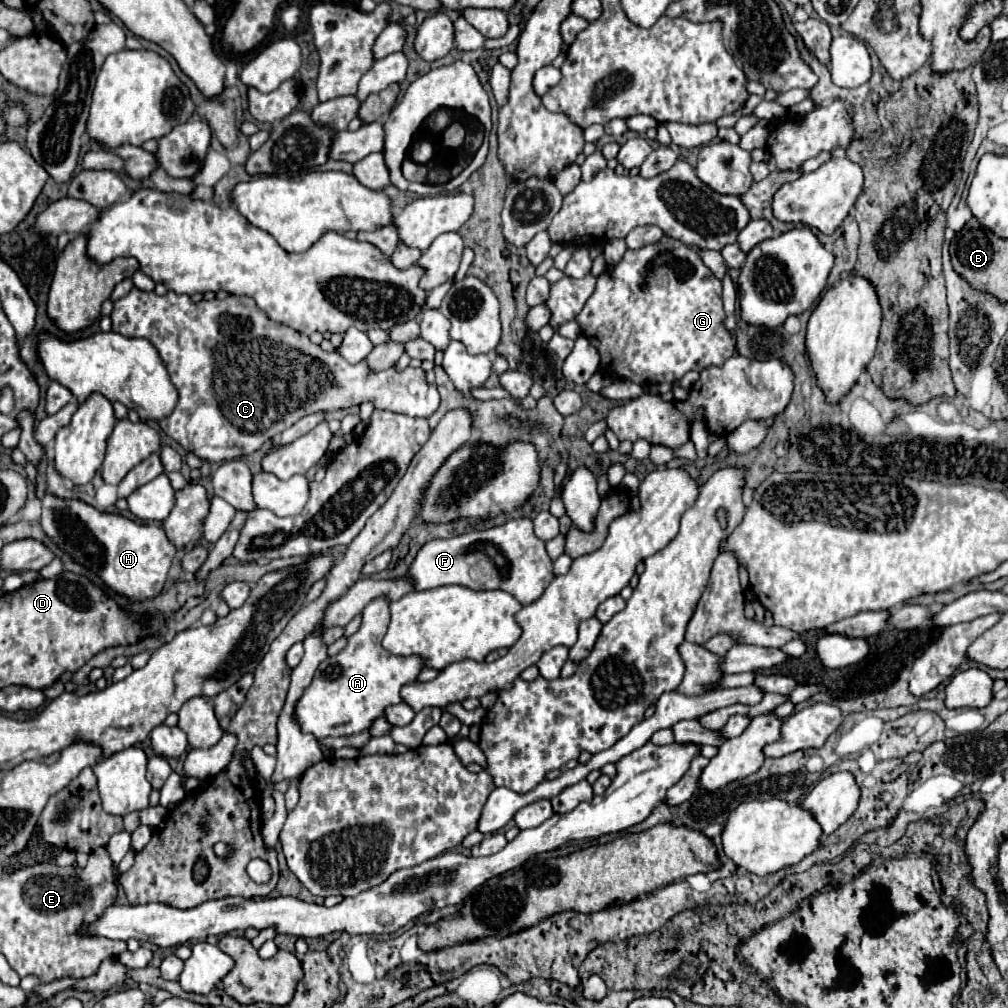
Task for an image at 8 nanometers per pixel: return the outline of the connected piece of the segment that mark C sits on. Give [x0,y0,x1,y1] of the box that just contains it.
[111,289,439,463]

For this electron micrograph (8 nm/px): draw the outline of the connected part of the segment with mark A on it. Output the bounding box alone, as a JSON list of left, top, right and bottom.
[295,597,421,737]

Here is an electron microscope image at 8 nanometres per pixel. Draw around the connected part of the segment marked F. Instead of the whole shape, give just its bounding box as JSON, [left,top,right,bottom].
[405,517,555,605]

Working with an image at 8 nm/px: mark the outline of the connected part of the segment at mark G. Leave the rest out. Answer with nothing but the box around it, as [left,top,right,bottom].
[575,235,735,385]

